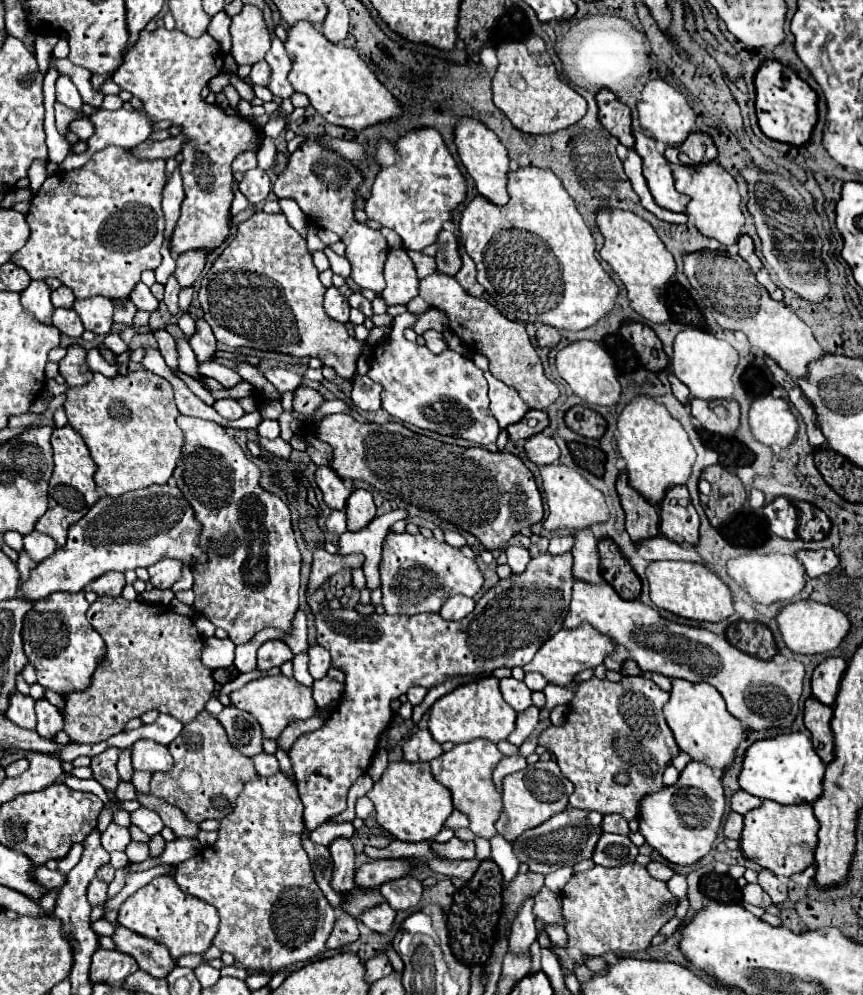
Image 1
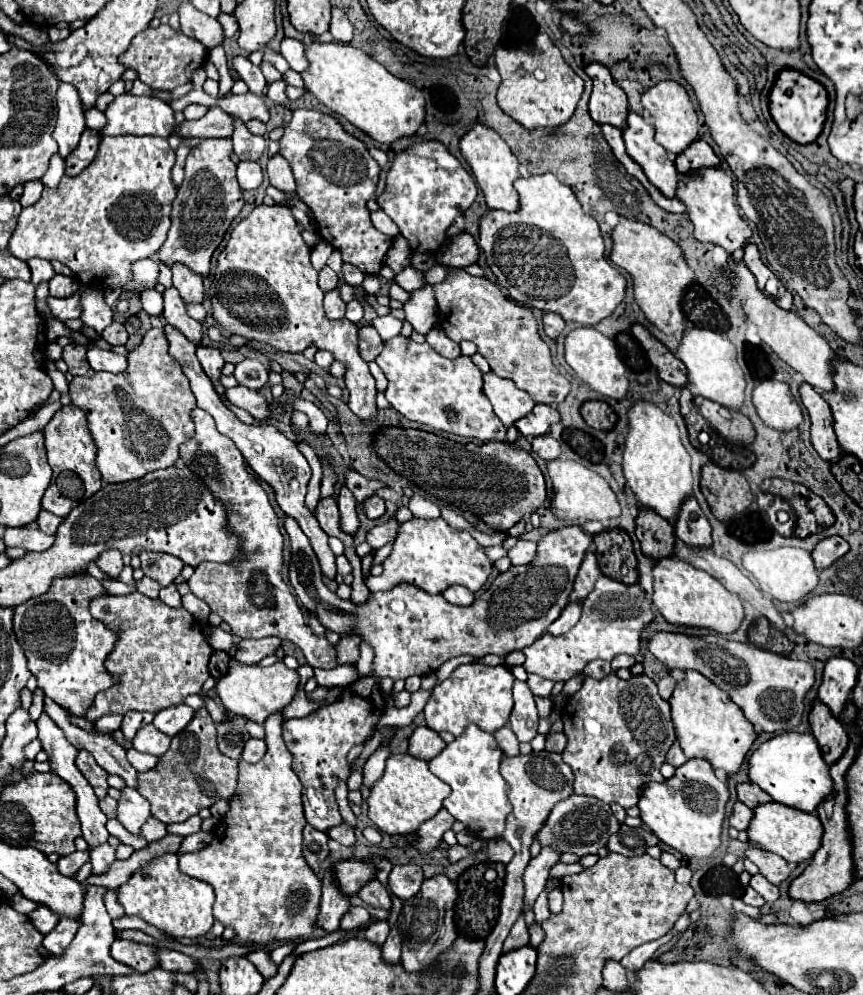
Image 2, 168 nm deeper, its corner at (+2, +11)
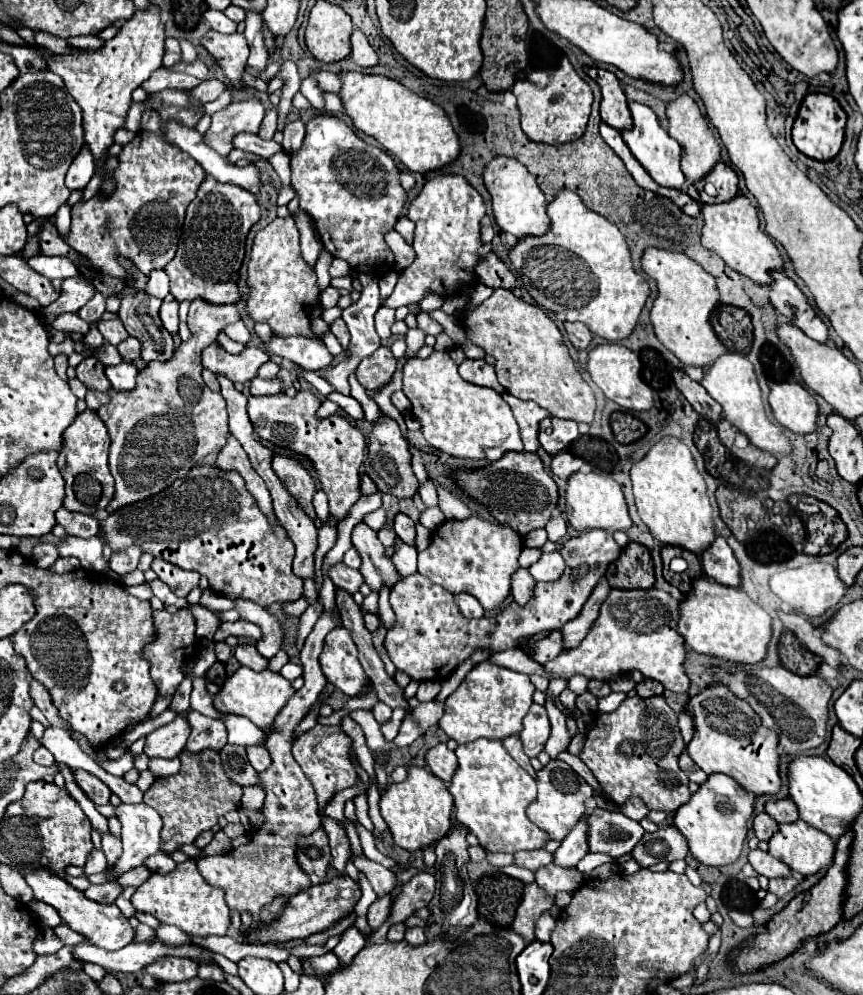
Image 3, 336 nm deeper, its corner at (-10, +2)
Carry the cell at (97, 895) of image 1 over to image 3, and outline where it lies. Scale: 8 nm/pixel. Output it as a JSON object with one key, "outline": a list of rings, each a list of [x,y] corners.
{"outline":[[[112,833],[102,835],[102,851],[104,851],[106,859],[108,859],[108,865],[112,867],[120,859],[120,855],[122,855],[122,843],[120,843],[120,839],[114,837]]]}

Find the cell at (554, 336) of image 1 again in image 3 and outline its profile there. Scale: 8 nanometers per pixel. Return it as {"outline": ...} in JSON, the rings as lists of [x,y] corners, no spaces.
{"outline":[[[564,323],[564,329],[566,329],[566,335],[570,339],[570,343],[576,347],[576,349],[586,349],[590,339],[592,339],[592,333],[586,331],[586,327],[582,323]]]}

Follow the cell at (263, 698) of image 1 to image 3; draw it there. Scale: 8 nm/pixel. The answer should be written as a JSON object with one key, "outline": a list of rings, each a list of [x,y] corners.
{"outline":[[[240,667],[228,681],[222,685],[220,693],[214,695],[214,707],[222,713],[230,715],[242,715],[248,717],[254,725],[260,729],[266,729],[274,723],[274,717],[280,713],[280,709],[288,703],[288,699],[296,693],[292,683],[284,679],[280,673],[274,673],[270,669],[264,669],[260,673],[254,673],[248,667]]]}

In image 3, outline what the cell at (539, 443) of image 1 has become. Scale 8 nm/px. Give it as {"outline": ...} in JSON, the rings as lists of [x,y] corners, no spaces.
{"outline":[[[560,451],[552,457],[552,463],[550,463],[550,469],[556,477],[560,479],[568,479],[572,473],[576,473],[580,467],[582,467],[582,459],[576,457],[576,455],[570,455],[568,451]]]}

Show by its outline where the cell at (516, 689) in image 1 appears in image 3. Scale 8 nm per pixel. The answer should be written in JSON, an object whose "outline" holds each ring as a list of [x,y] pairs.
{"outline":[[[532,703],[528,715],[524,717],[524,729],[520,739],[524,743],[524,751],[528,757],[536,757],[550,737],[550,723],[546,717],[546,709],[538,703]]]}

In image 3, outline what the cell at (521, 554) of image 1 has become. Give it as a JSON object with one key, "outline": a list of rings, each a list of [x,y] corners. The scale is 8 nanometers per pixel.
{"outline":[[[558,551],[544,553],[536,563],[532,563],[528,567],[530,575],[536,581],[554,581],[554,579],[558,579],[562,575],[562,569],[564,569],[564,561],[562,561]]]}

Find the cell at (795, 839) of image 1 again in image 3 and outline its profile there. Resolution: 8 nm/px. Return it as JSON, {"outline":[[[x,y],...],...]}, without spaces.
{"outline":[[[798,819],[794,823],[784,823],[778,825],[778,831],[774,833],[774,837],[770,837],[768,841],[768,853],[776,859],[780,859],[782,863],[786,863],[792,871],[808,877],[818,873],[824,867],[830,867],[832,863],[832,855],[836,849],[836,841],[832,837],[828,837],[824,831],[814,829],[812,825],[808,825],[806,821]]]}

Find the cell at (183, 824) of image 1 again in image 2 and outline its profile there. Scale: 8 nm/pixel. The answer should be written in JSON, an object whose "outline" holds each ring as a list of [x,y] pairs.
{"outline":[[[44,698],[44,712],[64,730],[64,736],[68,738],[70,744],[74,744],[78,750],[86,750],[94,756],[96,764],[100,768],[104,768],[108,774],[118,774],[120,778],[124,778],[124,782],[132,788],[136,788],[136,770],[130,766],[130,762],[126,760],[126,750],[122,746],[118,746],[110,734],[88,734],[82,728],[78,728],[76,724],[72,724],[66,716],[66,712],[62,708],[58,708],[58,704],[54,704],[54,700]]]}

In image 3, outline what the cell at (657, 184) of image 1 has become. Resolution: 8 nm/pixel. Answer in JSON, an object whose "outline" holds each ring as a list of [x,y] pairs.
{"outline":[[[630,101],[630,111],[632,111],[632,119],[634,119],[634,129],[632,131],[622,131],[622,137],[626,141],[626,145],[630,147],[632,155],[640,161],[640,165],[650,173],[650,177],[662,185],[662,187],[670,187],[670,189],[682,189],[684,187],[684,173],[680,171],[680,145],[678,141],[674,141],[658,123],[658,117],[654,115],[654,111],[642,103],[634,103]]]}

